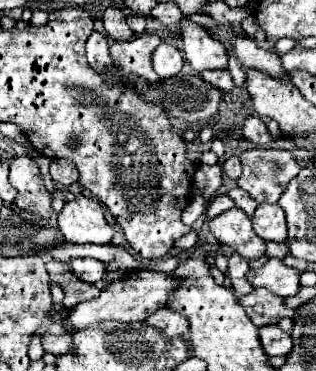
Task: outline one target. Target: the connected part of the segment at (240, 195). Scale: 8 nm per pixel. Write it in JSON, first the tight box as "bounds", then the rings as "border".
{"bounds":[229,188,257,216],"border":[[[233,188],[233,190],[229,192],[229,196],[235,200],[235,206],[237,206],[237,208],[241,208],[247,216],[253,216],[253,212],[255,212],[255,208],[257,208],[257,202],[255,202],[245,190]]]}

